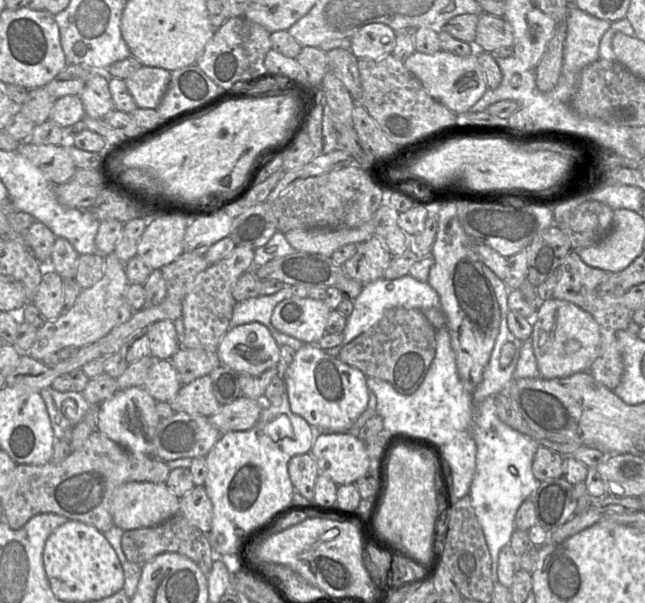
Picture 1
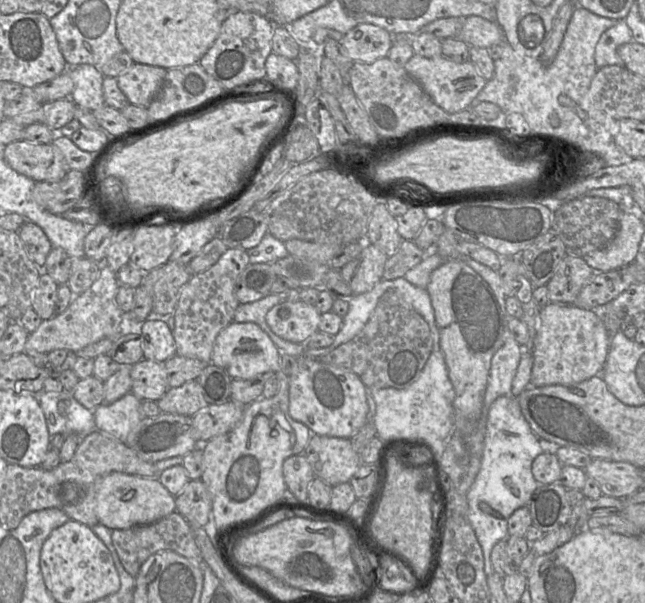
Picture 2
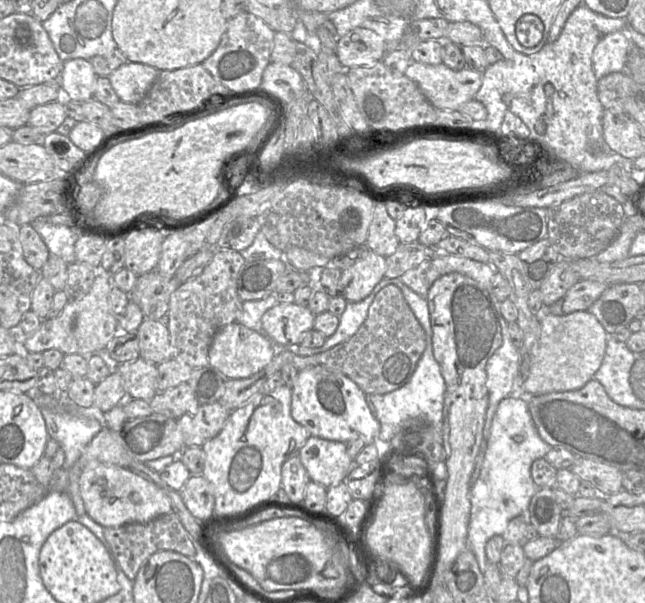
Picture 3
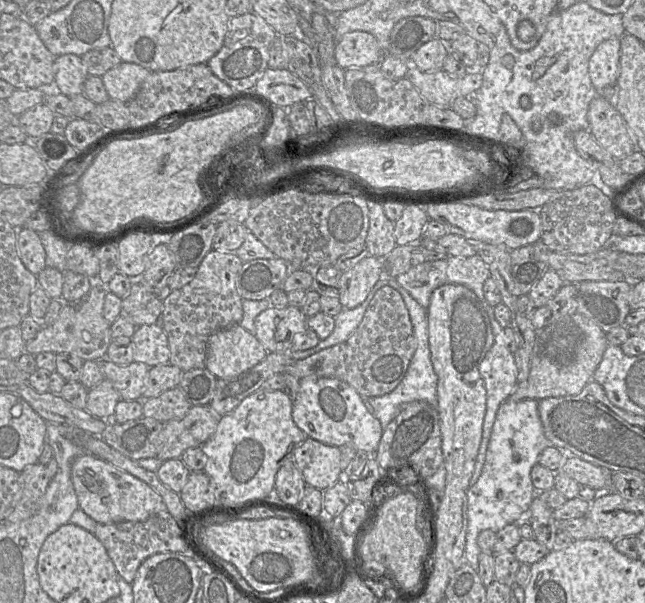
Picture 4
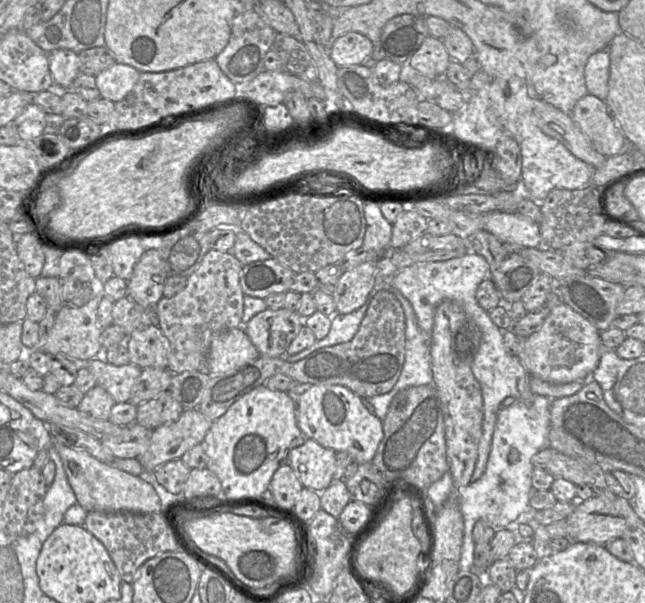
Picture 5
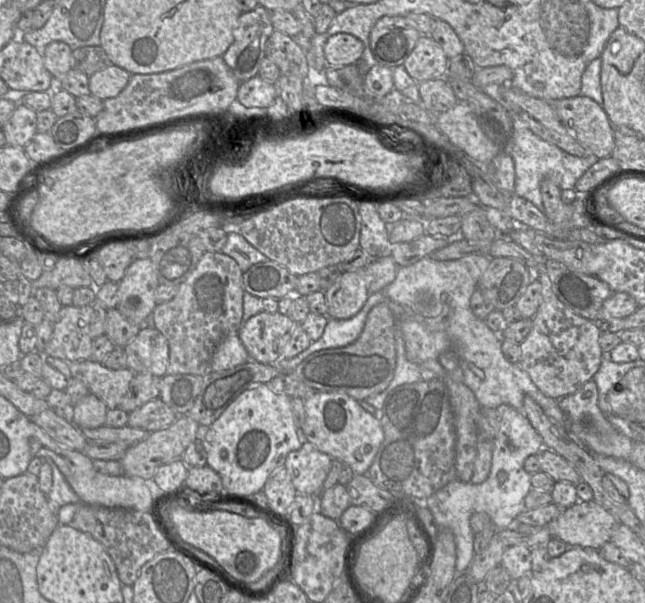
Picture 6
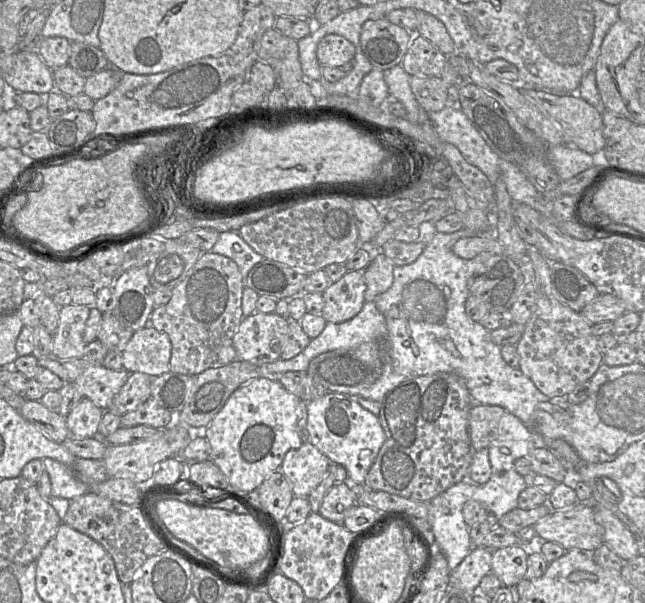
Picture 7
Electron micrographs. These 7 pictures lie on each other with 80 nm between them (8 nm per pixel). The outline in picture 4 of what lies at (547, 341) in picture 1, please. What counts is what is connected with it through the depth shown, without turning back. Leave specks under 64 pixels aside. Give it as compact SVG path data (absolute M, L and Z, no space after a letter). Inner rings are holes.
M574 313L571 320L581 331L581 340L572 359L565 364L558 364L542 355L536 355L532 361L528 379L521 384L517 383L517 387L507 400L535 399L540 401L551 397L573 396L579 394L593 380L593 374L608 346L606 333L595 321L583 314Z

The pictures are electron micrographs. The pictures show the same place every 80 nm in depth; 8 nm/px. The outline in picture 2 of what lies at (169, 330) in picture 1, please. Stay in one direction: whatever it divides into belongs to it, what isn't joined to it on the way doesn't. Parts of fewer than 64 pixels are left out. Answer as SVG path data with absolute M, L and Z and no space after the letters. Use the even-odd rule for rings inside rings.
M151 314L138 327L138 332L142 336L143 358L159 363L164 363L176 355L172 330L162 317Z

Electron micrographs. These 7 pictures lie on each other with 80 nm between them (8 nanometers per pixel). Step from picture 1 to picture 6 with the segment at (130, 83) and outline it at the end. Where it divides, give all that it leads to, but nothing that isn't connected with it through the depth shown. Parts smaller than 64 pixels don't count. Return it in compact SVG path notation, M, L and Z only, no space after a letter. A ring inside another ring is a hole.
M111 64L89 78L91 94L105 100L117 97L129 83L131 74L125 69Z

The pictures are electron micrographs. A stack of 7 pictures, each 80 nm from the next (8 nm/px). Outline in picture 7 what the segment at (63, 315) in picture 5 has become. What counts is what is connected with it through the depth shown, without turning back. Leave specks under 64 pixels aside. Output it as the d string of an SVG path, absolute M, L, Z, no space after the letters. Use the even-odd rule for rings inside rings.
M69 304L60 307L59 323L52 335L51 354L60 359L82 358L86 343L83 331L91 308Z

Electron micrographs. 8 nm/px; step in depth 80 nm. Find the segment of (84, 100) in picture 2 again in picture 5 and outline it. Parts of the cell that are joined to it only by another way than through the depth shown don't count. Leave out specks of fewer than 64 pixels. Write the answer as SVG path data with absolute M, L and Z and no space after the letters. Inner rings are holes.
M56 49L48 53L48 59L57 90L68 90L80 73L78 54L72 50Z

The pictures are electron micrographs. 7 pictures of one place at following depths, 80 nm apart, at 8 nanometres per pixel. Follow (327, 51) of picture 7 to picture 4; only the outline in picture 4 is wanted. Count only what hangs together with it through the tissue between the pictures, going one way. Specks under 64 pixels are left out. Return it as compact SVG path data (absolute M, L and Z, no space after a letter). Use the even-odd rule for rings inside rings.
M365 31L346 33L334 48L335 62L342 69L379 64L382 57L383 49L377 39Z

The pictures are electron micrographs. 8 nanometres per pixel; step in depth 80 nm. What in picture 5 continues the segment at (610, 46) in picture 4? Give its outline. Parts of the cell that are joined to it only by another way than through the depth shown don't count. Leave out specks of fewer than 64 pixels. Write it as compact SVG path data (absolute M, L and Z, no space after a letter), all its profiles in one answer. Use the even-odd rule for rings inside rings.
M605 48L592 54L584 69L585 83L588 94L594 95L601 100L608 96L608 82L610 74L610 56Z

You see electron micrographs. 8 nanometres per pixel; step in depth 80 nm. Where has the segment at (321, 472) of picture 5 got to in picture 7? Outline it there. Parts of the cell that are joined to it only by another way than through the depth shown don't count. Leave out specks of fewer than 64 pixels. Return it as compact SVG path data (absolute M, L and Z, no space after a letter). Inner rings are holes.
M309 440L304 442L301 447L295 450L289 450L280 465L281 472L286 476L291 484L292 491L295 497L308 497L312 491L320 484L323 478L328 473L330 468L330 460L326 455L319 451Z

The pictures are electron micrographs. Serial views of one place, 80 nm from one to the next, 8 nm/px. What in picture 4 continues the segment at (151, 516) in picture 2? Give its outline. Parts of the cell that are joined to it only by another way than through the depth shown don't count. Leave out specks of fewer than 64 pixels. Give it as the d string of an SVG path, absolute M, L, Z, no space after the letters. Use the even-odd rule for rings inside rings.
M90 453L74 459L71 477L79 508L98 524L144 521L167 510L163 498L146 482Z

